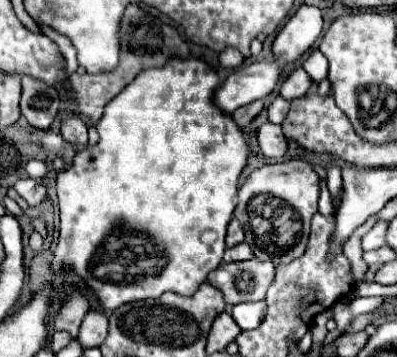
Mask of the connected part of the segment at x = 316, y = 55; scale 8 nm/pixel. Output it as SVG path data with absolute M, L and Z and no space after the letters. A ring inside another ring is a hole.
M320 49L312 51L312 53L304 59L302 67L304 67L306 73L312 77L314 83L320 83L320 81L328 75L328 59L320 53Z

